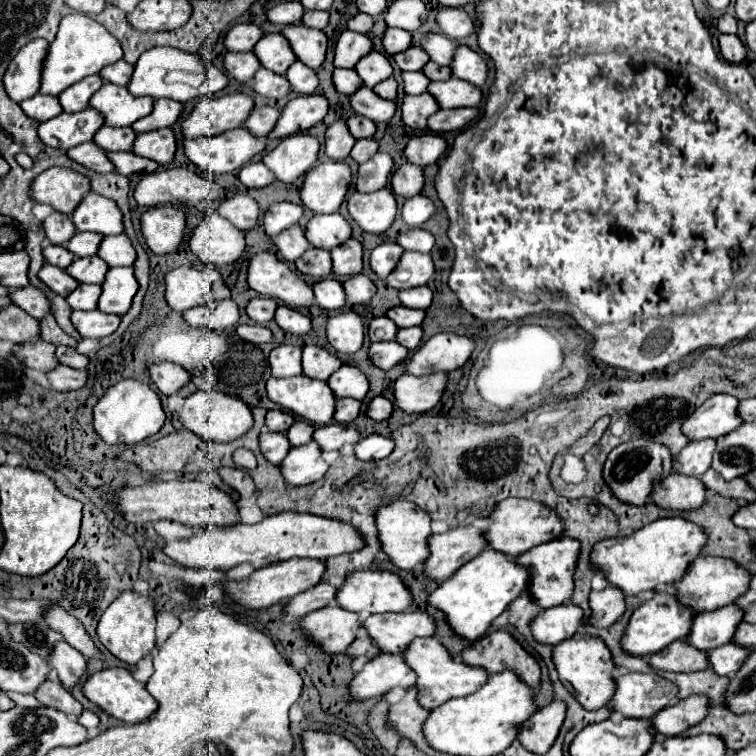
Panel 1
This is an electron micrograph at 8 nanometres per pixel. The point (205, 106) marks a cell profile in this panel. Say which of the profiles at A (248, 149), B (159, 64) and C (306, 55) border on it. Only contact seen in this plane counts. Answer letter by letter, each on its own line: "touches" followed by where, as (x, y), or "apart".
A: touches (225, 130)
B: touches (205, 96)
C: apart

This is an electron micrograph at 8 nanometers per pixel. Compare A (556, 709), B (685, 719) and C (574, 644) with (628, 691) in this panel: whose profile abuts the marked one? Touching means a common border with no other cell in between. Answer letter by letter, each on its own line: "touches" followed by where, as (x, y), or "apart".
A: apart
B: touches (665, 707)
C: touches (615, 688)

